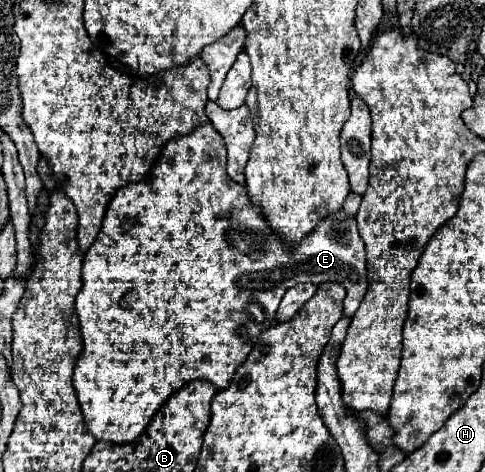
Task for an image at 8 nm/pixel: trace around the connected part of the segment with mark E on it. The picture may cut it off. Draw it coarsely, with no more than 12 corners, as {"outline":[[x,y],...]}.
{"outline":[[211,124],[115,192],[73,386],[129,444],[227,388],[299,282],[367,290],[355,218],[285,252]]}

